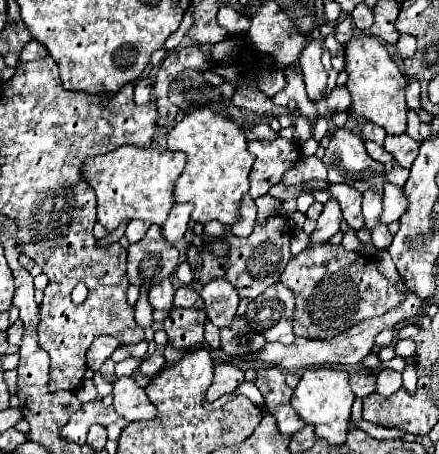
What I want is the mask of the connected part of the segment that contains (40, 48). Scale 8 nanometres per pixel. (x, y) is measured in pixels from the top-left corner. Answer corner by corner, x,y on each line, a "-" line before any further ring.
30,41
30,43
24,45
24,49
22,49
22,53
20,53
20,61
22,61
22,63
30,63
30,61
42,59
42,57
46,57
46,55
48,55
48,51
46,51
46,47
44,47
42,43

